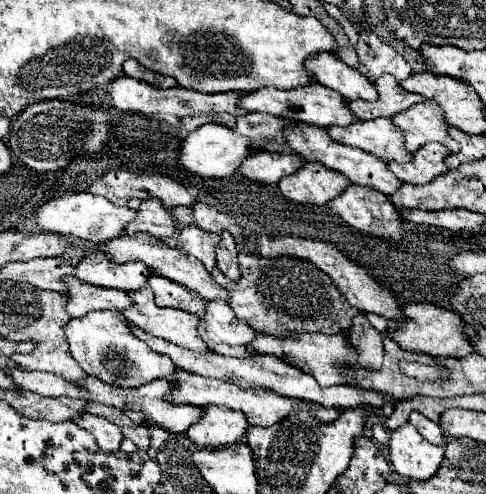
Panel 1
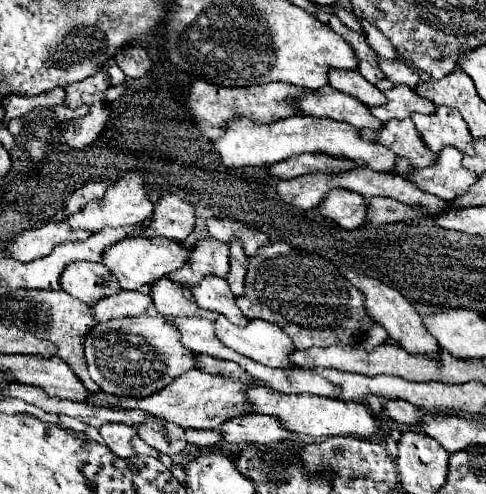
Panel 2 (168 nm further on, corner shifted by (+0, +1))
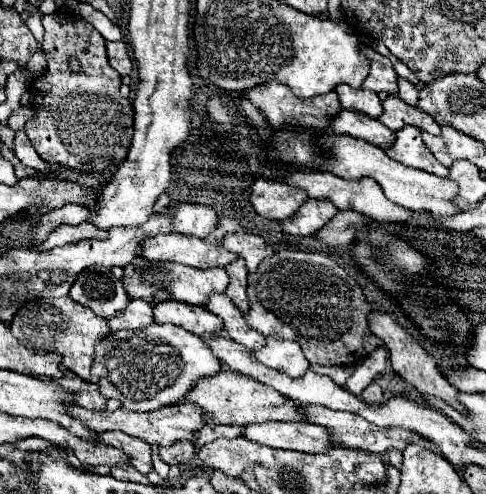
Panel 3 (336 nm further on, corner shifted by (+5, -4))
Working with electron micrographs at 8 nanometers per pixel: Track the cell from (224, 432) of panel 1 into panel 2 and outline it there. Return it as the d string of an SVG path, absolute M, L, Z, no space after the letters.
M245 413L241 417L229 419L219 425L221 437L227 443L255 443L255 445L273 445L285 439L293 439L293 433L287 431L279 419L259 413Z

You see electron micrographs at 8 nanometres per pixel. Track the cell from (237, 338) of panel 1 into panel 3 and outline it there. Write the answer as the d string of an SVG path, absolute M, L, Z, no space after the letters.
M268 336L266 346L262 350L256 350L254 356L264 366L282 370L284 374L288 374L292 378L300 378L310 368L310 362L304 358L304 352L298 342L276 340L272 336Z

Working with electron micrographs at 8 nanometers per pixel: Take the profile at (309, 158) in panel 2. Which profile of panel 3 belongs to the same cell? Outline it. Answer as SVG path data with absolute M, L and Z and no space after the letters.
M292 172L284 180L290 186L296 186L304 192L308 192L308 198L318 198L318 200L330 200L338 210L354 210L364 214L366 218L372 218L376 222L406 222L412 218L412 212L390 202L378 182L370 178L360 178L360 180L344 180L340 176L334 176L330 172Z

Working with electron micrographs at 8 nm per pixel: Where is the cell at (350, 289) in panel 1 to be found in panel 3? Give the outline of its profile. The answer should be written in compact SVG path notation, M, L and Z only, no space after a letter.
M372 310L370 312L370 330L384 342L384 346L388 348L390 352L390 364L392 364L392 370L406 382L410 384L410 388L414 388L420 396L436 396L436 398L442 398L446 404L450 404L452 408L456 408L458 412L464 412L464 406L458 402L458 390L442 376L442 372L438 370L436 366L436 360L426 354L422 350L422 346L390 316L390 314L382 314L380 310Z

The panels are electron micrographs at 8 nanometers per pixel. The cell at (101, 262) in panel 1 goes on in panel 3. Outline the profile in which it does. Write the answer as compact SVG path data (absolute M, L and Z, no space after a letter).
M158 234L144 242L142 258L150 262L180 262L192 268L224 268L238 254L224 250L220 244L206 244L186 234Z

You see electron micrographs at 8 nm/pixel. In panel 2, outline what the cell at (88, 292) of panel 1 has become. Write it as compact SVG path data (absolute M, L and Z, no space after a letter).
M121 291L111 297L99 299L95 305L91 305L91 313L95 321L109 321L111 317L137 317L147 311L151 303L149 295L143 295L139 291Z

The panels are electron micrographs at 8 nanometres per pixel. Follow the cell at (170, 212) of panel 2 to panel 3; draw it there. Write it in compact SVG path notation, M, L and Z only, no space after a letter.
M182 204L174 210L172 232L206 238L216 230L218 222L220 218L212 208L202 204Z

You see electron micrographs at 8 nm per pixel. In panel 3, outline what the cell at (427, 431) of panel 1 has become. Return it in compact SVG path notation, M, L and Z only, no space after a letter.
M370 382L370 384L362 390L360 396L362 396L362 400L368 402L368 404L382 404L382 402L386 402L384 392L382 392L382 388L378 386L378 382Z

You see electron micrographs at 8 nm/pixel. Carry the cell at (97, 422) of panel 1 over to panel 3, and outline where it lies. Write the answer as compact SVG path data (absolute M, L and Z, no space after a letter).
M102 432L102 442L108 444L108 446L114 446L114 448L120 448L124 450L126 454L130 454L132 458L132 466L142 472L142 474L148 474L152 472L152 460L150 460L150 444L140 440L140 438L134 438L134 436L128 436L124 432Z

